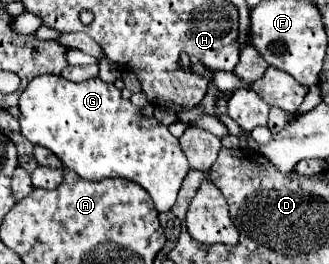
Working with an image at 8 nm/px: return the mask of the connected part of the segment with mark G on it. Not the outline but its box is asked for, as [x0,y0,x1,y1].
[18,75,190,213]

